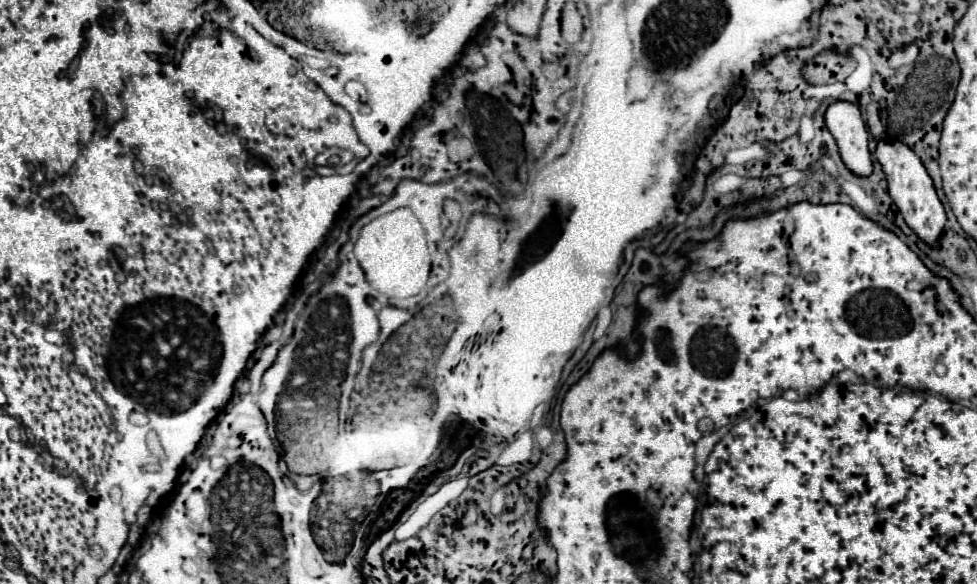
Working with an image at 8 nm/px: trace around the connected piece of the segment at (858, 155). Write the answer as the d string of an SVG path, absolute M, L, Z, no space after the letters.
M849 101L831 103L829 109L825 111L825 125L839 145L843 163L855 175L871 173L873 163L869 157L869 147L867 147L869 133L863 123L859 107Z

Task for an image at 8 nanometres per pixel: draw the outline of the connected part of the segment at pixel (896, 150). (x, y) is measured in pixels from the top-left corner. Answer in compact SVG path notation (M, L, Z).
M879 139L875 153L877 153L877 161L881 163L883 173L887 177L889 195L891 195L893 203L897 205L897 209L901 211L905 223L917 233L919 239L923 239L923 241L927 241L929 245L935 247L939 235L943 233L947 217L945 217L943 203L939 201L937 191L933 187L933 179L929 177L921 159L915 155L915 151L909 145L905 145L899 139L893 139L893 141Z

